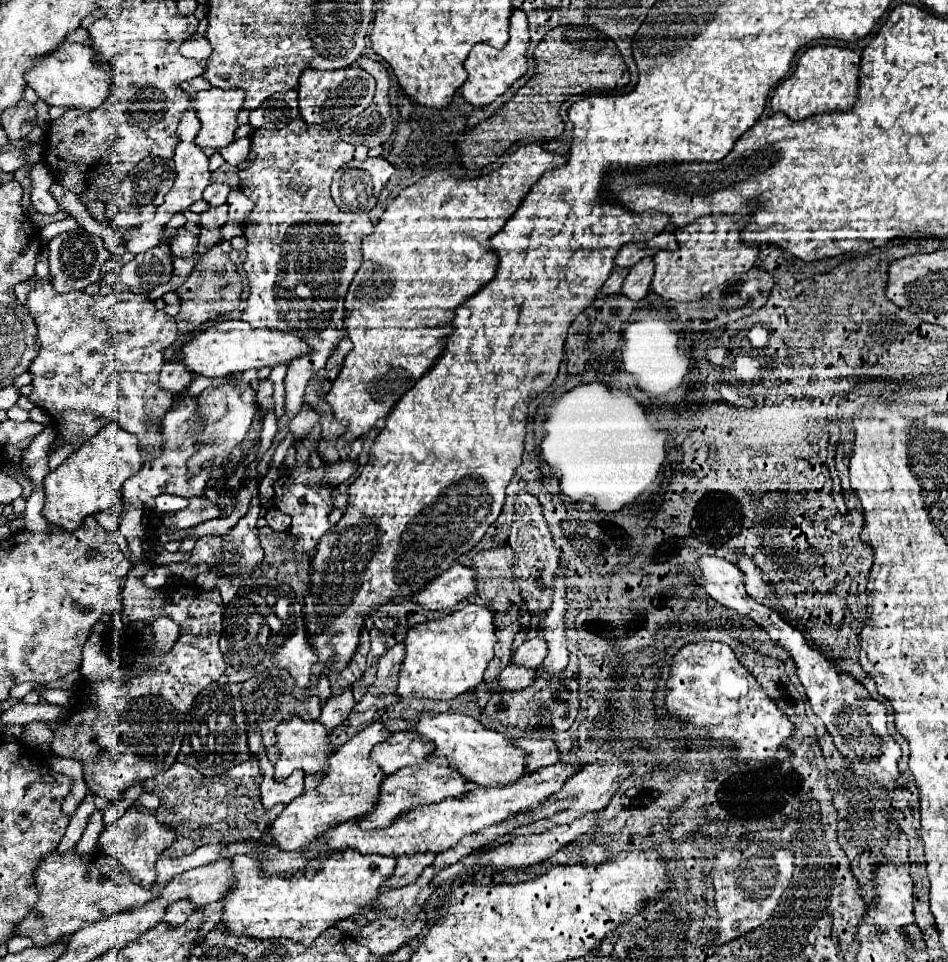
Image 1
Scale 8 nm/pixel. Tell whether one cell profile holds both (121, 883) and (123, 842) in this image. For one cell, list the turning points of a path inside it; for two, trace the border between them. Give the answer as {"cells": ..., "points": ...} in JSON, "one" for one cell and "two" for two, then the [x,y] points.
{"cells":"two","points":[[98,848],[106,851],[111,857],[117,858],[121,867],[124,867],[125,873],[128,873],[135,883],[141,884],[144,888],[149,888]]}

